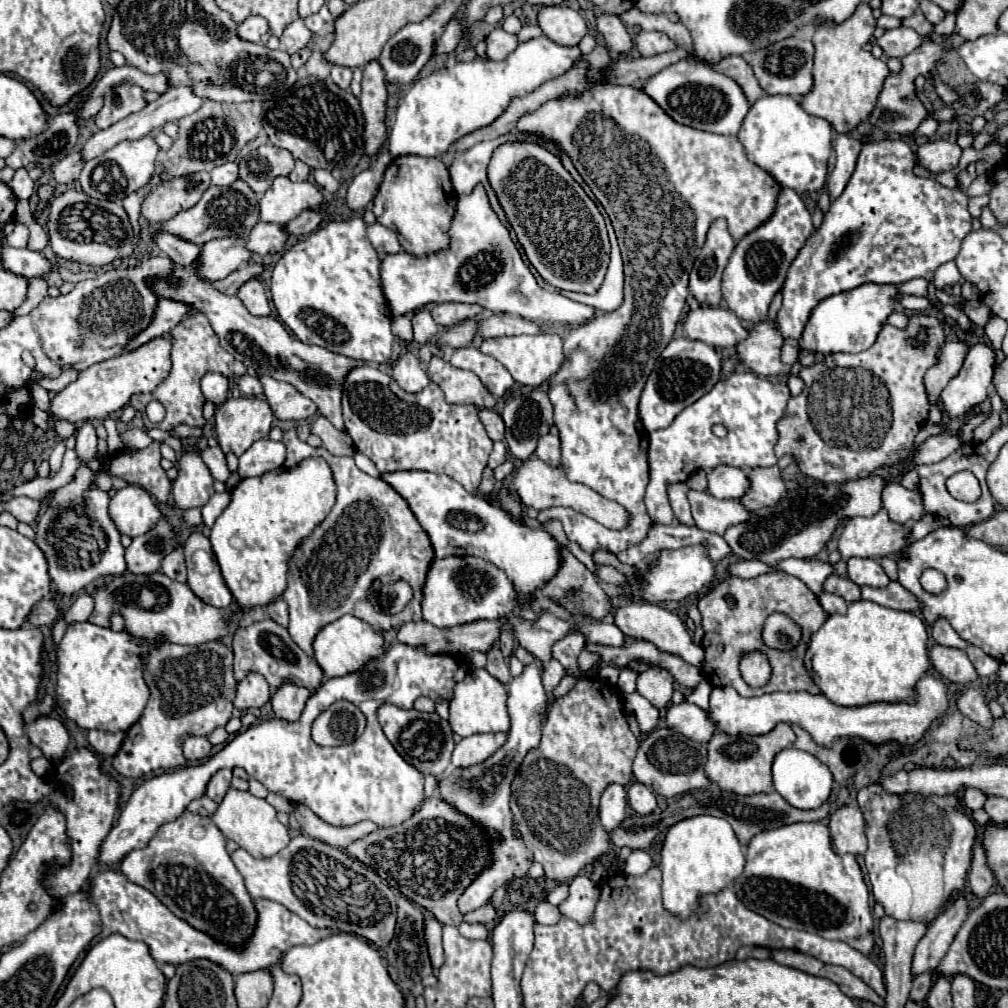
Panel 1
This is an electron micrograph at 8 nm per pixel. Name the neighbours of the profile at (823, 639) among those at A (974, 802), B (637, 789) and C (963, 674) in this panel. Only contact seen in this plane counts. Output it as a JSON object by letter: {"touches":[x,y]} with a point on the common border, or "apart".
{"A":"apart","B":"apart","C":{"touches":[928,658]}}

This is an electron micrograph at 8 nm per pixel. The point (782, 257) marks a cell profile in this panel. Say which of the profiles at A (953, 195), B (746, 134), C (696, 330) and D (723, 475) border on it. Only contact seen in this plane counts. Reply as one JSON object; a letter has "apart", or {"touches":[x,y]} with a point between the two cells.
{"A":{"touches":[794,259]},"B":{"touches":[794,190]},"C":{"touches":[735,314]},"D":"apart"}

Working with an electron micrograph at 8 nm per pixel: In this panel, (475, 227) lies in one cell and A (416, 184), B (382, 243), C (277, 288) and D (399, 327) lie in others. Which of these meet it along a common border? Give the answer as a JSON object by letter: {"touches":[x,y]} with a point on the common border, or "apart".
{"A":{"touches":[446,236]},"B":{"touches":[392,253]},"C":{"touches":[383,290]},"D":{"touches":[402,314]}}

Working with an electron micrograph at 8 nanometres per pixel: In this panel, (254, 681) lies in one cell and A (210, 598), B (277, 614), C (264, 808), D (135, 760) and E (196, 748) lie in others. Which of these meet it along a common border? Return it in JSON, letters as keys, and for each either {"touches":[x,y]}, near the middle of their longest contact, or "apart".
{"A":"apart","B":"apart","C":"apart","D":{"touches":[234,695]},"E":"apart"}

